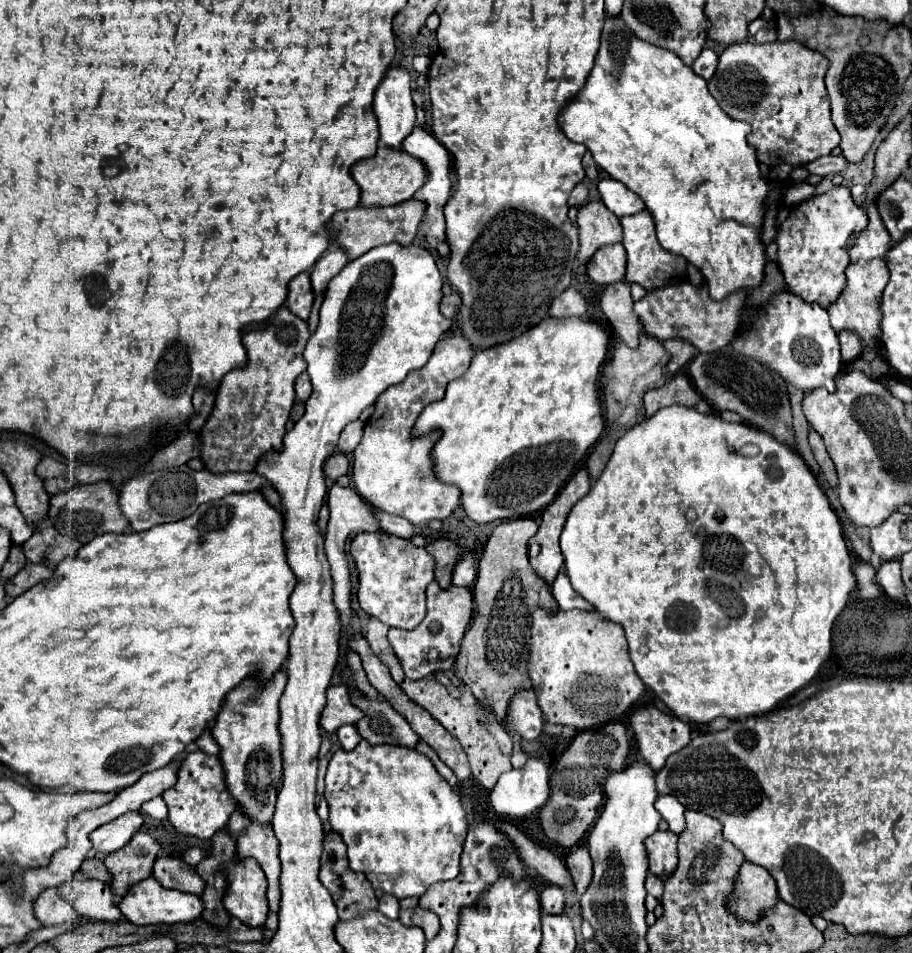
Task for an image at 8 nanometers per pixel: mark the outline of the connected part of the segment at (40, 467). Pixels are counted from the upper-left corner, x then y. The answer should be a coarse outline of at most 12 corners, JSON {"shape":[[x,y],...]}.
{"shape":[[43,458],[37,464],[39,478],[57,478],[65,466],[55,458]]}

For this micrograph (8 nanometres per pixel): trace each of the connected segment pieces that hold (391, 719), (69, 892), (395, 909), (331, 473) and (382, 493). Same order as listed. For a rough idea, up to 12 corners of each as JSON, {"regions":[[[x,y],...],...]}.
{"regions":[[[355,694],[369,744],[415,748],[419,736],[387,700]],[[71,878],[59,892],[79,916],[121,918],[107,882]],[[391,894],[379,898],[379,910],[399,918],[399,900]],[[343,452],[329,456],[325,476],[337,480],[347,474],[349,458]],[[443,336],[429,362],[375,402],[353,484],[415,526],[445,520],[461,492],[433,472],[441,432],[413,436],[475,352]]]}

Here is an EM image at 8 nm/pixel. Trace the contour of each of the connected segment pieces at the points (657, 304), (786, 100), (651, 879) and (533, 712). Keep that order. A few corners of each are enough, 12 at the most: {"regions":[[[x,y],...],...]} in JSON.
{"regions":[[[657,288],[635,302],[645,332],[699,352],[731,344],[745,292]],[[793,40],[731,44],[709,92],[761,164],[803,166],[841,136],[829,62]],[[649,874],[645,888],[651,896],[661,898],[663,880]],[[533,690],[517,692],[505,728],[523,740],[537,740],[543,714]]]}

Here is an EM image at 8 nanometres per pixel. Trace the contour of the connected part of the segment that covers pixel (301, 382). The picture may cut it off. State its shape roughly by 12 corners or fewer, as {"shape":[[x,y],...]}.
{"shape":[[305,372],[297,378],[297,398],[311,396],[311,380]]}

